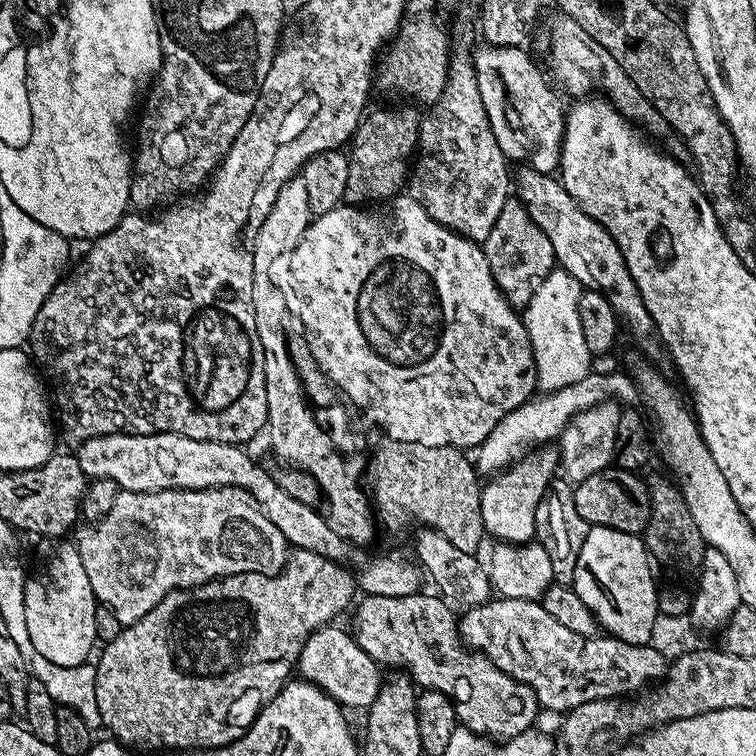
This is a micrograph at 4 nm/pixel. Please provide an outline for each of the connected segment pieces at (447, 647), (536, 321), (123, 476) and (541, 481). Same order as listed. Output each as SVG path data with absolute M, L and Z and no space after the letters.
M365 595L364 601L355 605L354 637L358 646L380 666L402 664L421 689L446 694L456 705L457 721L481 737L497 736L497 741L507 742L529 731L538 713L534 690L495 668L487 656L465 647L460 639L457 613L439 595L424 595L406 598Z
M556 266L553 267L551 274L534 290L534 294L527 304L523 305L522 319L528 331L536 363L536 386L541 393L550 393L571 386L581 381L582 378L586 378L593 367L591 364L594 362L594 355L586 348L585 339L582 336L582 325L579 317L579 298L581 295L582 289L579 282L569 272Z
M115 432L99 436L79 445L75 456L82 470L92 480L111 480L117 489L126 492L162 492L178 488L186 492L201 492L203 488L244 488L256 499L257 505L288 540L293 549L310 550L328 560L347 561L353 545L334 534L325 517L311 504L303 504L290 495L279 479L255 464L238 444L223 444L209 440L195 440L173 432L159 432L153 436L132 436L129 432Z
M544 446L528 452L507 470L493 475L480 489L480 509L485 533L501 544L529 543L536 536L536 512L548 495L555 472L558 472L557 449Z

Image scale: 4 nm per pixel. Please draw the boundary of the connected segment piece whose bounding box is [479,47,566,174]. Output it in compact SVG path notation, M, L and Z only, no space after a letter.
M523 47L504 48L504 56L500 56L500 64L496 64L496 72L492 72L492 76L484 76L484 80L479 82L481 98L492 124L501 133L521 132L528 139L529 150L536 152L534 167L540 172L552 174L560 167L566 108L560 105L557 89L550 83L549 77L545 73L544 77L524 52Z

